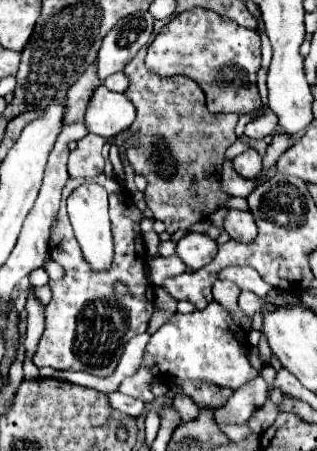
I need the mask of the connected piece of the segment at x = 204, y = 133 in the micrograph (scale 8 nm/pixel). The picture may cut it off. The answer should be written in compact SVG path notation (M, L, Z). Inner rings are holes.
M138 52L124 68L130 80L124 92L136 108L136 120L130 130L116 134L116 146L124 146L128 138L136 138L138 146L126 148L126 160L136 174L148 180L144 190L144 202L152 210L156 220L166 224L166 232L172 234L178 228L190 230L196 222L208 218L216 208L224 206L230 196L220 188L220 168L224 164L224 152L234 144L238 114L212 114L208 112L204 92L188 76L160 78L144 68L144 54ZM190 180L198 182L196 194L188 190Z

